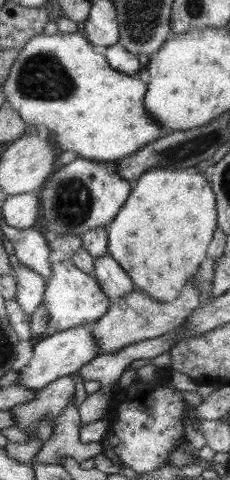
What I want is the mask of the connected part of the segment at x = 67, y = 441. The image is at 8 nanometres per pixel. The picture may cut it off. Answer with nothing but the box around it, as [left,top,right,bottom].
[33,396,103,464]

